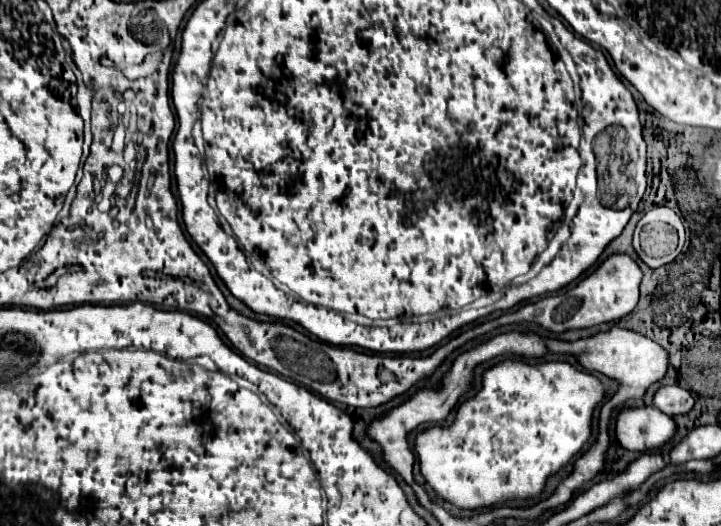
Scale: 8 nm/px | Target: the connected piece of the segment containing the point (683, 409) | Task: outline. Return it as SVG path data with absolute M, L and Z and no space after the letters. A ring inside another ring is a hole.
M662 386L654 396L654 406L668 416L688 414L694 408L694 398L680 386Z

